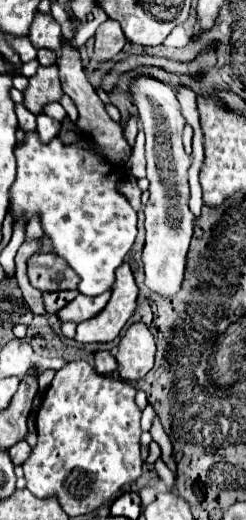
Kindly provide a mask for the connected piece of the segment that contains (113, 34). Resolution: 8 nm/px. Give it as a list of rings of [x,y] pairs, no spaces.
[[[105,20],[97,32],[95,32],[95,48],[93,48],[93,60],[85,66],[87,74],[93,74],[97,68],[101,68],[105,62],[109,62],[115,54],[119,54],[125,46],[125,34],[121,32],[121,26],[113,20]]]

